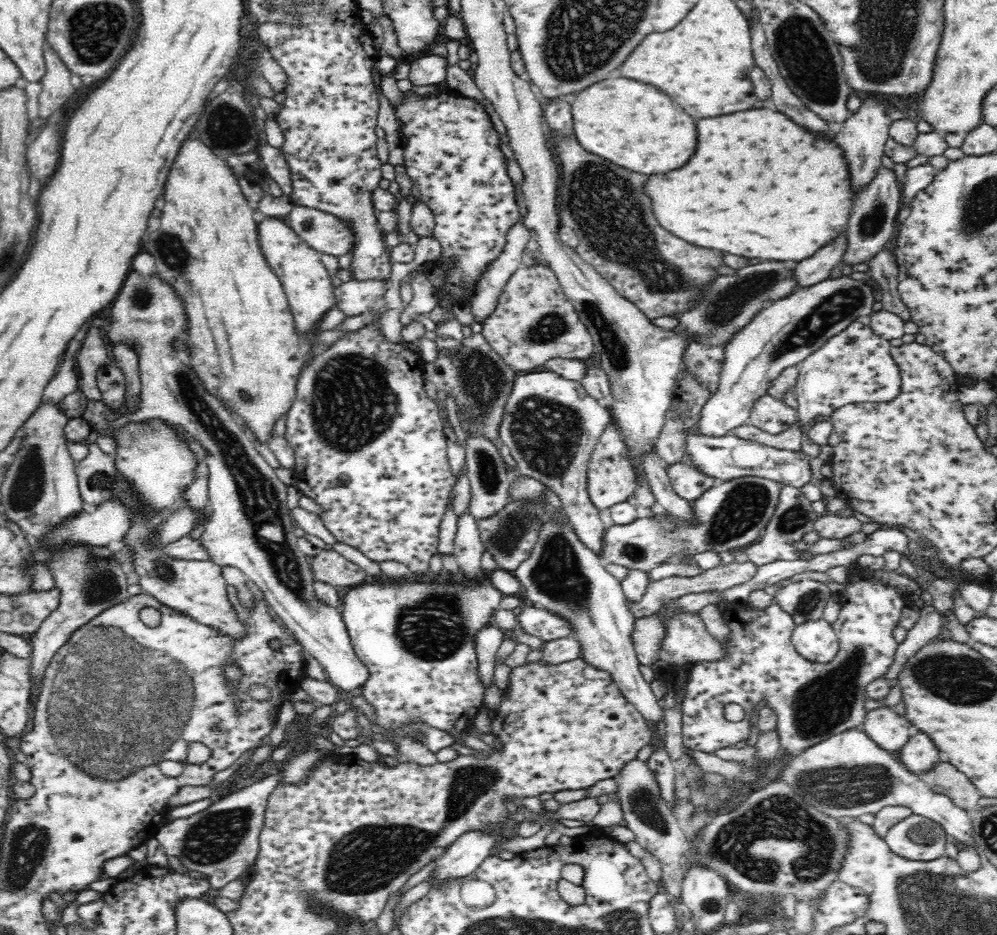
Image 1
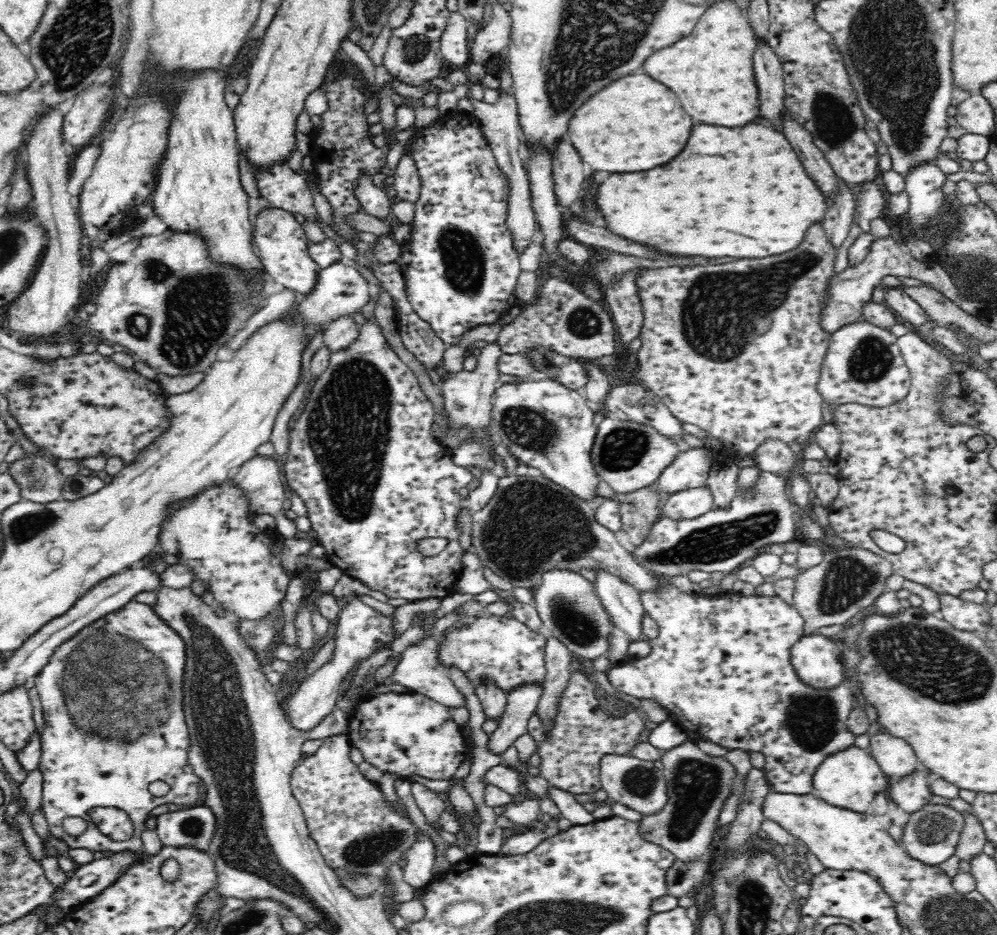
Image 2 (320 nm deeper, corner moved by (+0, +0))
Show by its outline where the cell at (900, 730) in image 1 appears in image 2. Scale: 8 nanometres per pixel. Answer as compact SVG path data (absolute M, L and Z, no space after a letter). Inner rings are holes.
M886 732L869 738L870 754L891 781L904 778L916 770L919 762L907 740Z

